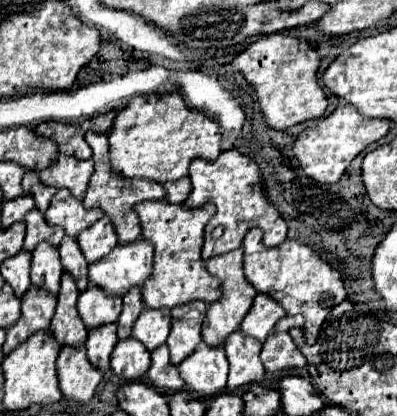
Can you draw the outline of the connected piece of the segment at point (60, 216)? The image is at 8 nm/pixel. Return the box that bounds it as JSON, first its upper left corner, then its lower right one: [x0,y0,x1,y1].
[45,189,103,237]

